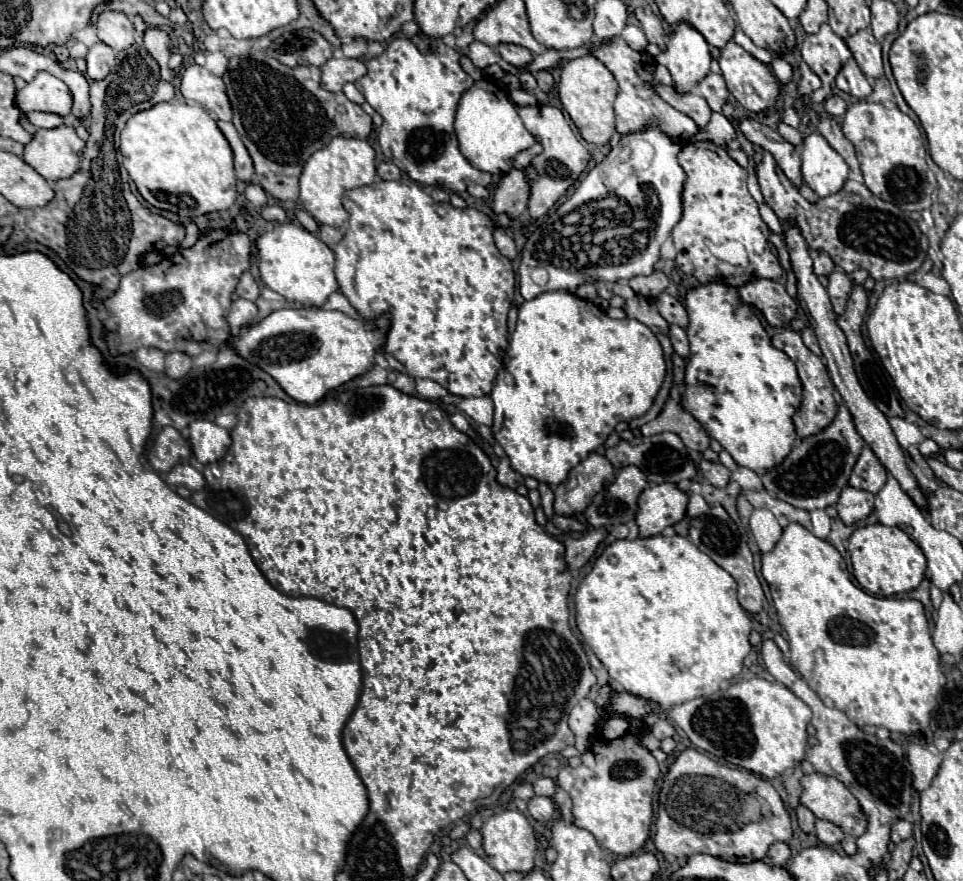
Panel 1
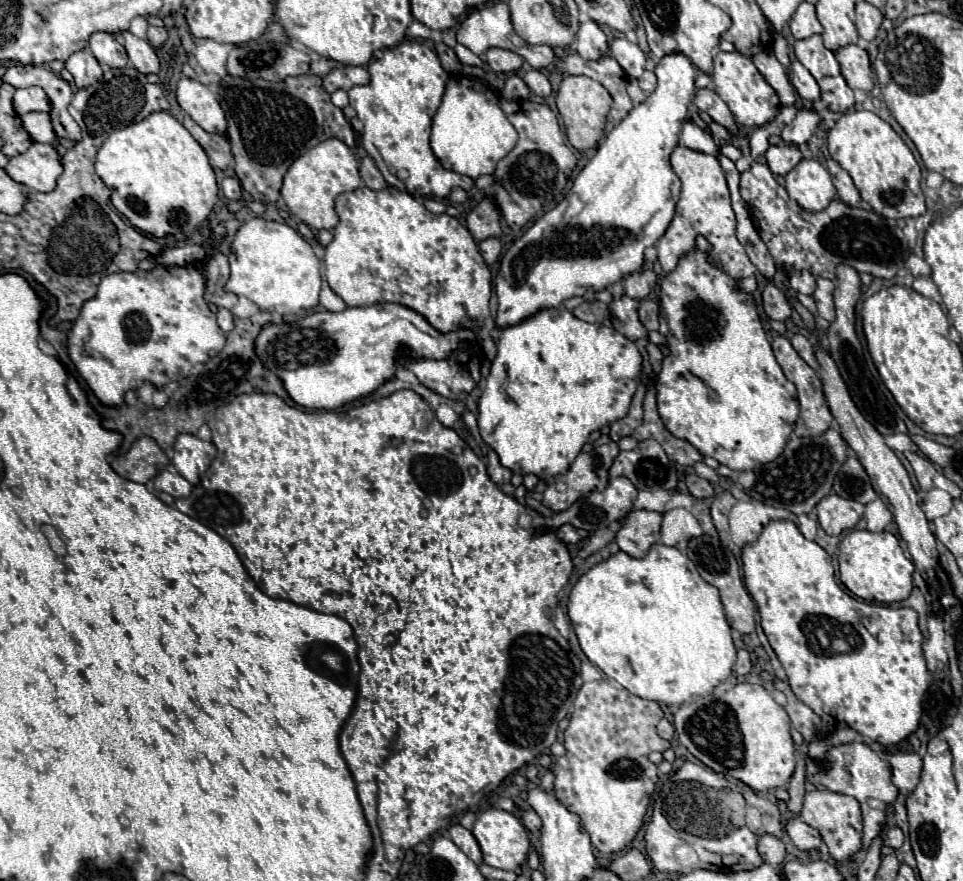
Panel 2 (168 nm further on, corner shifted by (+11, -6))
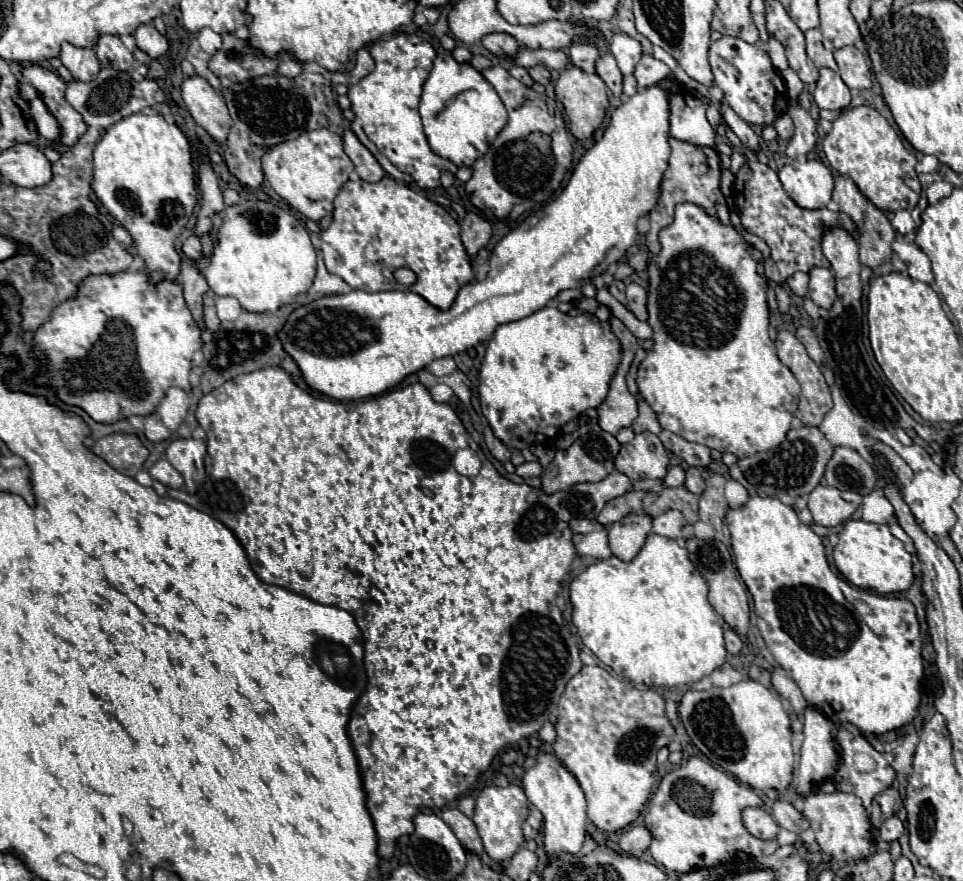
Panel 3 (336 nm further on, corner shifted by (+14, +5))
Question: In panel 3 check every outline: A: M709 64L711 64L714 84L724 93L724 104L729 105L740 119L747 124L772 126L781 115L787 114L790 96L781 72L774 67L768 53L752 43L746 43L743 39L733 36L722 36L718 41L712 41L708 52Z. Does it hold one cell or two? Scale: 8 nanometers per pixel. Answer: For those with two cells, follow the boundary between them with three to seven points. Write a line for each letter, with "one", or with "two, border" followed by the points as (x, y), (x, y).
A: one

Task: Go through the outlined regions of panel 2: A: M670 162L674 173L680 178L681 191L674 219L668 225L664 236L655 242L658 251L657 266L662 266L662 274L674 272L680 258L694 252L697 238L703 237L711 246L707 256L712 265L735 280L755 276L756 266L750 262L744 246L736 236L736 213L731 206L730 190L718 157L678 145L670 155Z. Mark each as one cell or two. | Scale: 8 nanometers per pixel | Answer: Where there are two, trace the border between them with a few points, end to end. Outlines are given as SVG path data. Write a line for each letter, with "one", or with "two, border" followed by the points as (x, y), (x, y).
A: one

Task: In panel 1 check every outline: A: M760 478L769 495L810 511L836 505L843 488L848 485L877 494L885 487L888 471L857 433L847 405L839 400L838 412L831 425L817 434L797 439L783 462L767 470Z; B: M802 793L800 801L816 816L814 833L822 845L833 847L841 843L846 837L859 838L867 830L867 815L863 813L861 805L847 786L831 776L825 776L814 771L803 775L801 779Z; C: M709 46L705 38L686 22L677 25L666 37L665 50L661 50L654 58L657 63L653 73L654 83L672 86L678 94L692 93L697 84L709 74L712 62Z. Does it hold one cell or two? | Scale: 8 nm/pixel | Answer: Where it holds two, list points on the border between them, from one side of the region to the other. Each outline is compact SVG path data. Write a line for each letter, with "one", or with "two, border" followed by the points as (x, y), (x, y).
A: two, border (865, 444), (850, 472), (848, 484)
B: two, border (816, 819), (832, 821), (846, 836)
C: two, border (657, 64), (662, 64), (668, 70), (672, 85)

